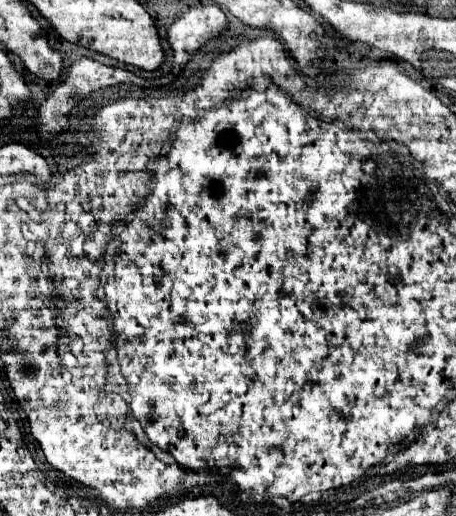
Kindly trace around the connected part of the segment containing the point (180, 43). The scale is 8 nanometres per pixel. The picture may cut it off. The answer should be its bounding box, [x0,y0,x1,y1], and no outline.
[169,5,227,53]

